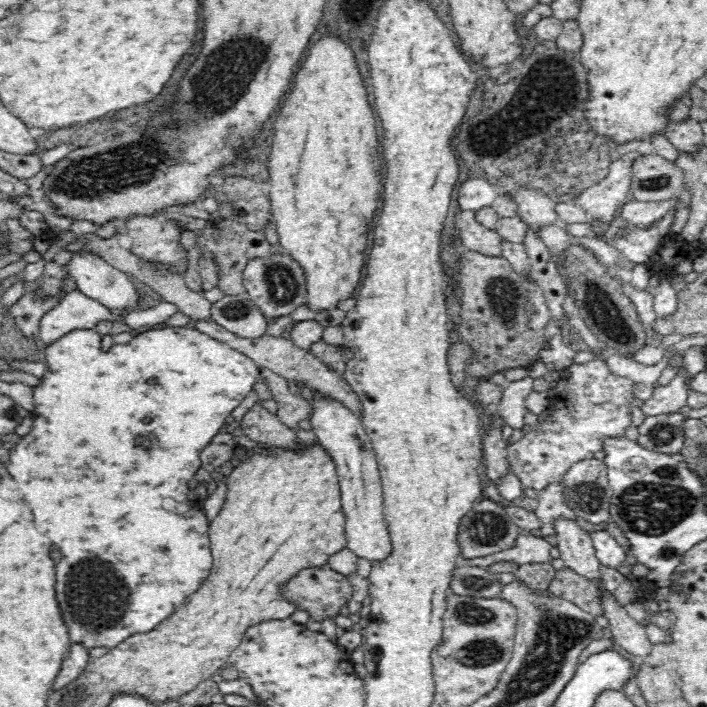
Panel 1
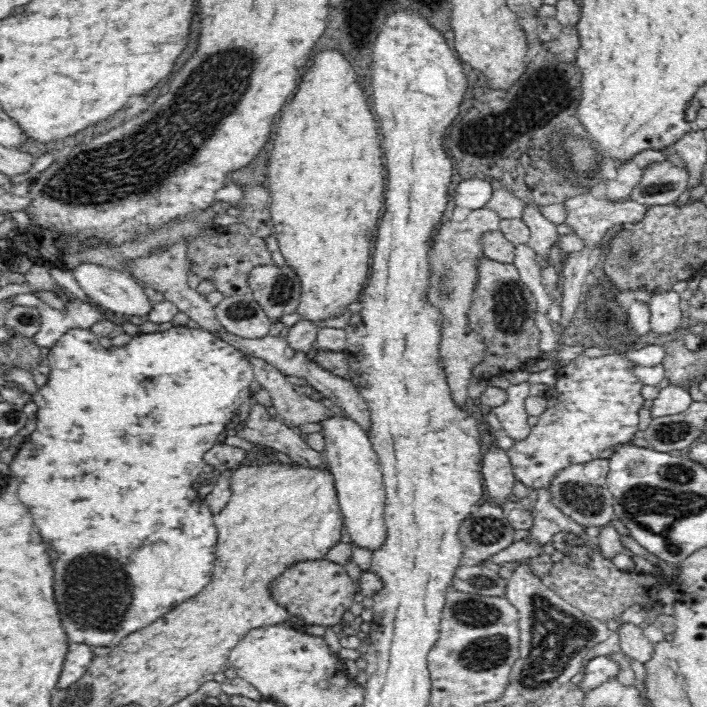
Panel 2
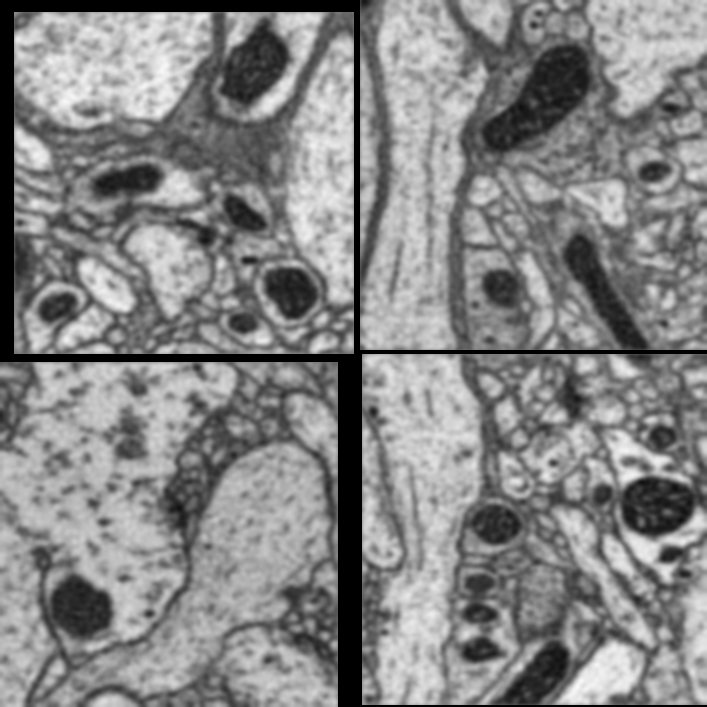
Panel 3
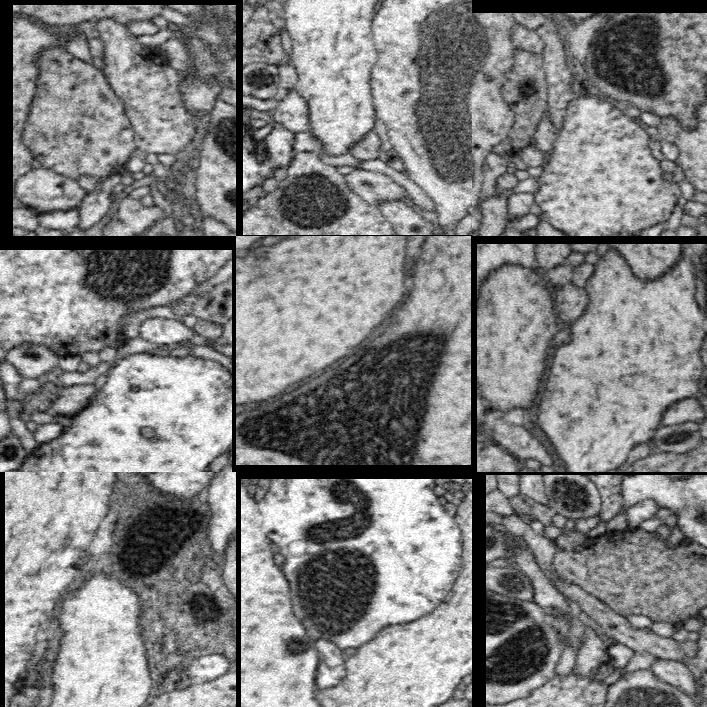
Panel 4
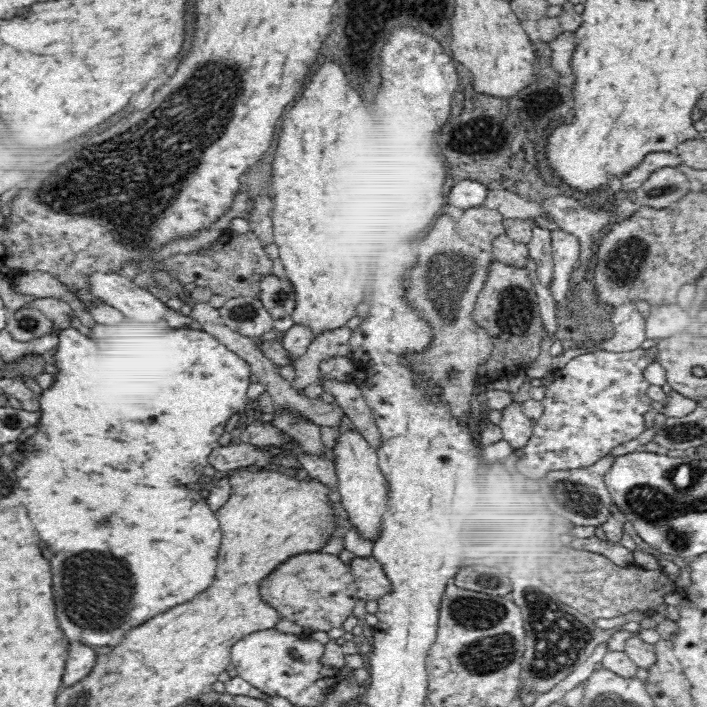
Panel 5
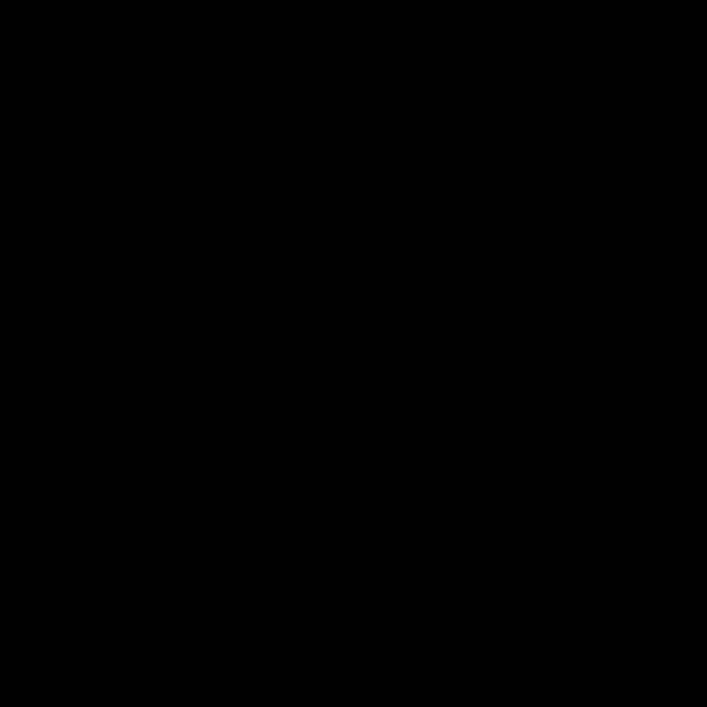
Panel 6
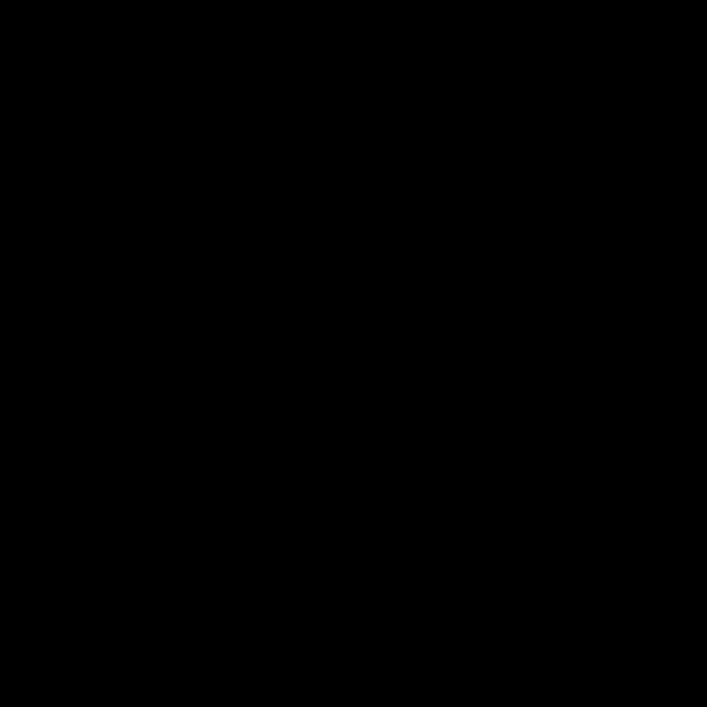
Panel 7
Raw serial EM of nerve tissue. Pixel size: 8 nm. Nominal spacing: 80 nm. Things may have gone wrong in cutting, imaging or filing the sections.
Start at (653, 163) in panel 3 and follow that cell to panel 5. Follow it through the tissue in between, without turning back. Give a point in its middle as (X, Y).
(667, 185)

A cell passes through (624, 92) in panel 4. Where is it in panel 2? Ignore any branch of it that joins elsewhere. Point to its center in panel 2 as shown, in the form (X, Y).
(672, 244)

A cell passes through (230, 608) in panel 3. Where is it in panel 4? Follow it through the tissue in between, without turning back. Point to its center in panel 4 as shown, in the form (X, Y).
(408, 670)

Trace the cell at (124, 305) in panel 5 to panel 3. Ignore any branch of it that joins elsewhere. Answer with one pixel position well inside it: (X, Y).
(108, 288)

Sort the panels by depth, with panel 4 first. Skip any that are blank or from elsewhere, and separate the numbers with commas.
4, 5, 2, 1, 3

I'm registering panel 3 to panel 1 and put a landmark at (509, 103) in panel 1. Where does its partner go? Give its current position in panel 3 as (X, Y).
(515, 99)

